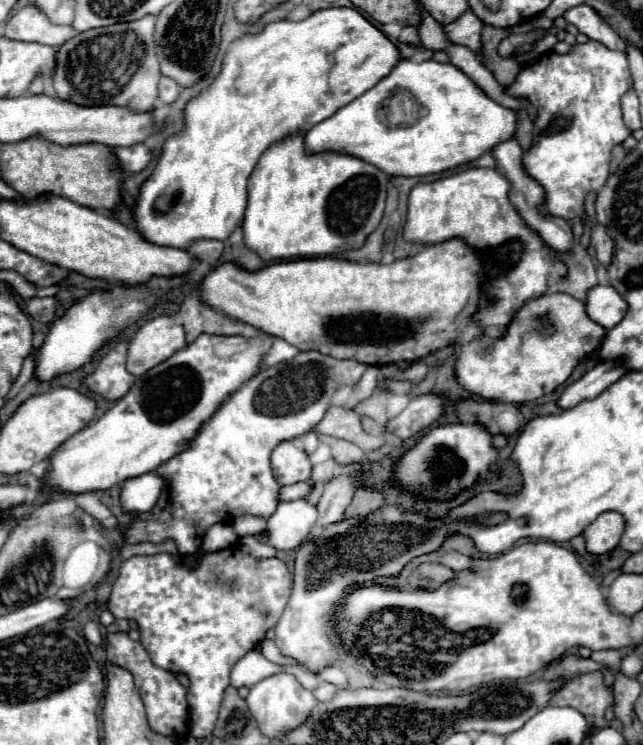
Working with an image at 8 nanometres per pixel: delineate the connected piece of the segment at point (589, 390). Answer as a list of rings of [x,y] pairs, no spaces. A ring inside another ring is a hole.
[[[616,361],[598,363],[594,369],[590,369],[588,373],[584,373],[578,381],[570,383],[562,391],[562,395],[558,397],[556,405],[560,409],[576,407],[580,401],[592,399],[592,397],[600,395],[608,385],[612,385],[614,381],[618,381],[624,373],[626,373],[626,369],[620,367],[620,363],[616,363]]]

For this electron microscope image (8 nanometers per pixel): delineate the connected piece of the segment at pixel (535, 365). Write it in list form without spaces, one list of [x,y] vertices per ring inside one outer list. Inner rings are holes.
[[[550,293],[526,301],[520,311],[508,323],[502,337],[492,339],[488,335],[476,335],[472,341],[458,347],[454,365],[456,381],[482,399],[504,403],[526,403],[546,393],[552,393],[562,385],[584,355],[592,353],[604,337],[604,329],[596,325],[586,313],[584,303],[568,293]],[[542,325],[550,325],[552,333],[542,333]]]

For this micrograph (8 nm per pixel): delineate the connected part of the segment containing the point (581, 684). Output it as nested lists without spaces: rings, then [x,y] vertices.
[[[600,671],[578,675],[570,679],[568,685],[556,693],[556,697],[552,697],[550,705],[572,707],[586,717],[602,719],[606,707],[610,705],[610,689],[604,687]]]

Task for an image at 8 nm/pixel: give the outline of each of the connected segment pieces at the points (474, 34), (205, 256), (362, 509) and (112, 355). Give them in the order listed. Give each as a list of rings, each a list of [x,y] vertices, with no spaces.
[[[468,9],[462,17],[458,17],[456,21],[448,23],[442,27],[446,33],[446,39],[450,43],[456,45],[464,45],[470,51],[478,51],[480,49],[480,29],[482,29],[482,21],[474,15],[472,9]]]
[[[202,239],[202,241],[196,241],[188,253],[198,257],[198,261],[204,261],[208,265],[214,265],[220,257],[222,257],[222,249],[224,249],[224,243],[222,241],[208,241],[208,239]]]
[[[364,487],[356,493],[356,499],[362,499],[362,501],[352,501],[352,505],[346,509],[346,515],[344,517],[354,517],[354,515],[364,515],[364,513],[370,513],[372,509],[378,509],[386,503],[386,497],[382,491],[374,489],[374,487]]]
[[[118,341],[106,355],[100,359],[100,365],[92,375],[86,377],[86,385],[92,393],[102,395],[104,399],[120,399],[134,383],[134,375],[126,371],[126,341]]]

